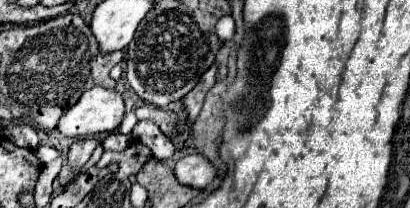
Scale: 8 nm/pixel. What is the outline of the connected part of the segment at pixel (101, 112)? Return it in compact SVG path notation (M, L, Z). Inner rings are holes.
M92 87L64 113L56 129L62 137L84 137L114 131L124 119L124 99L118 91Z

